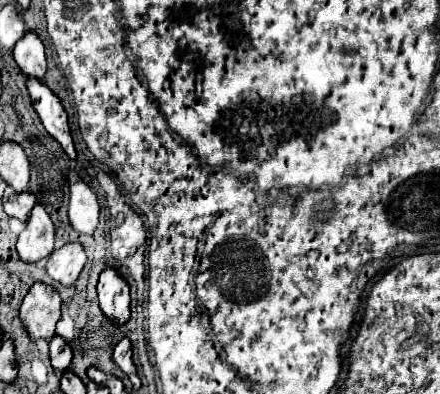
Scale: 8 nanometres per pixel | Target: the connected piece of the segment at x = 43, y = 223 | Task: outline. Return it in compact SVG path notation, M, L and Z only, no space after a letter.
M37 203L17 241L17 253L23 261L35 263L53 251L55 227L41 203Z

